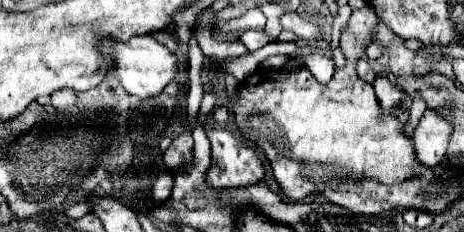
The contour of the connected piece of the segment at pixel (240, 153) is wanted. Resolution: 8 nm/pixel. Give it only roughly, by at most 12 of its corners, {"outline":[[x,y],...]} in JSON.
{"outline":[[207,129],[215,189],[263,179],[255,149],[229,129]]}

